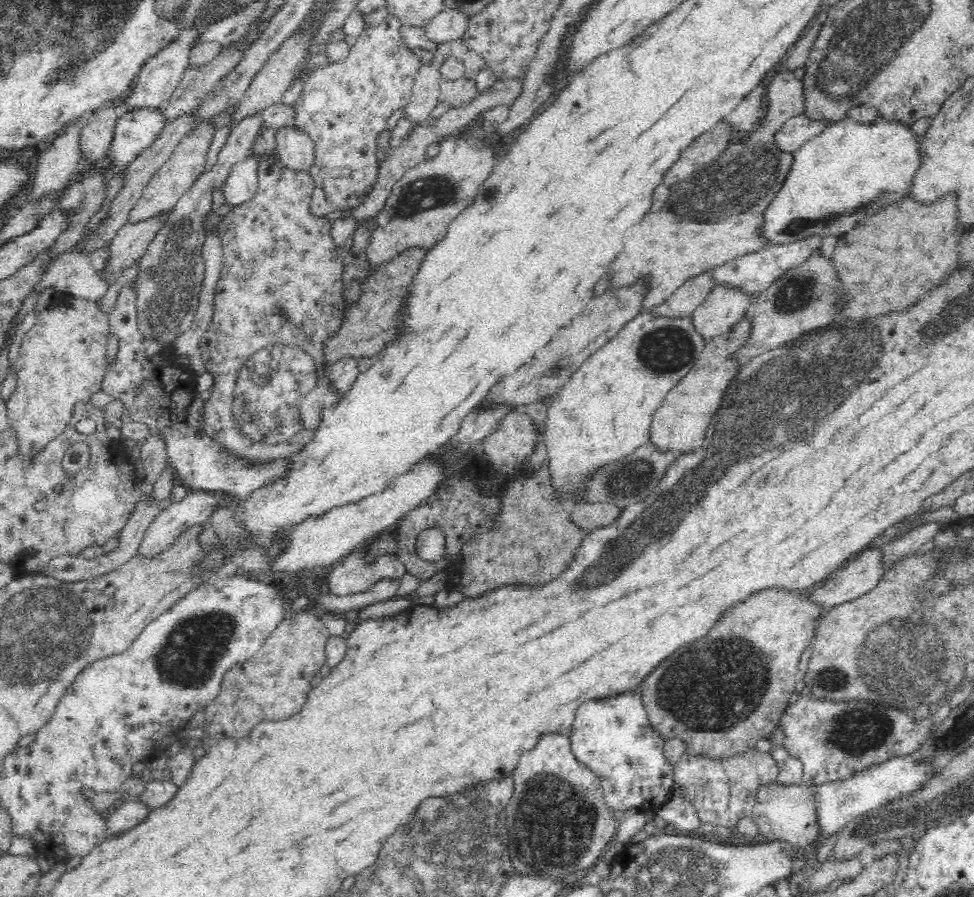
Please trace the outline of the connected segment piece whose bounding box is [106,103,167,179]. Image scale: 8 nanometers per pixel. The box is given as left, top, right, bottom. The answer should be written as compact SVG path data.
M166 103L158 108L127 110L118 118L114 139L108 152L114 168L106 178L122 174L144 148L148 148L167 124Z

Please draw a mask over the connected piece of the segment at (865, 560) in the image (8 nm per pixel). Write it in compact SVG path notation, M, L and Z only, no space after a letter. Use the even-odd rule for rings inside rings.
M865 548L805 594L816 607L832 608L870 592L885 569L882 551Z

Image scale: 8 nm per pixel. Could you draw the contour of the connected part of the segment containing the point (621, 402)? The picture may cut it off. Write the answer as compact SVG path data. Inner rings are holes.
M641 310L634 318L626 321L602 348L596 349L582 361L547 408L542 440L547 450L545 471L550 477L552 492L574 496L584 488L584 474L580 474L584 469L619 461L638 447L645 446L649 440L654 413L671 388L694 366L707 341L696 329L692 315L672 317L656 315L652 310Z

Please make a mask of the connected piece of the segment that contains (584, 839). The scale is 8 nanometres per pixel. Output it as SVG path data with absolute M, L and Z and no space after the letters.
M567 734L543 737L536 748L521 755L512 775L514 796L504 818L516 874L562 880L574 870L590 868L615 837L617 820L605 803L597 776L571 754Z

